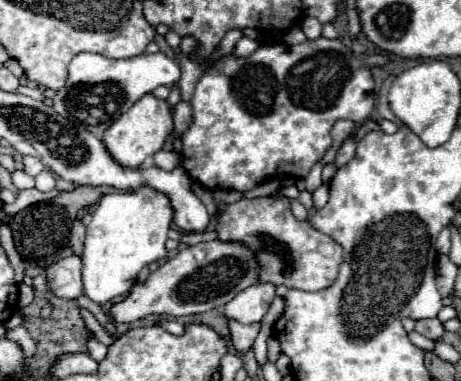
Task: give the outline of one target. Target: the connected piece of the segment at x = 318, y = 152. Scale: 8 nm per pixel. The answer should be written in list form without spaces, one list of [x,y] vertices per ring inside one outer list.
[[[186,35],[180,41],[180,51],[194,63],[208,65],[204,75],[198,79],[194,95],[190,99],[192,123],[182,133],[182,167],[194,181],[208,189],[230,189],[250,191],[264,179],[304,179],[314,163],[318,163],[330,149],[330,129],[338,119],[352,119],[362,123],[374,109],[374,77],[372,69],[382,67],[390,61],[384,51],[372,55],[354,55],[340,39],[318,37],[300,45],[270,43],[260,45],[248,57],[224,55],[216,61],[202,59],[196,55],[200,41]]]

